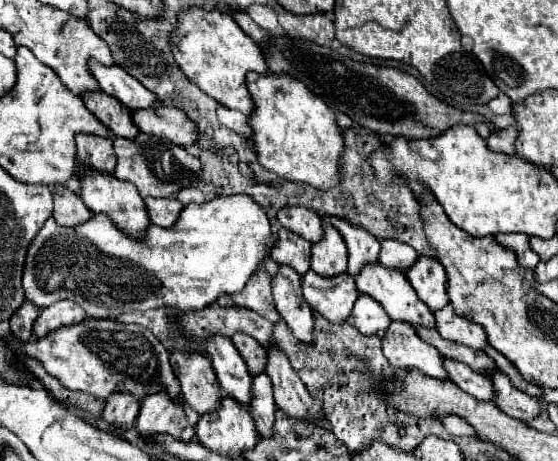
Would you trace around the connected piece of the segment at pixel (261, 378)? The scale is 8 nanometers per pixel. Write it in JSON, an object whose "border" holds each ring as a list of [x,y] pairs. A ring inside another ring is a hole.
{"border":[[[259,374],[253,378],[253,402],[251,402],[251,416],[257,424],[257,430],[263,438],[271,438],[275,426],[275,400],[271,390],[271,378],[267,374]]]}

